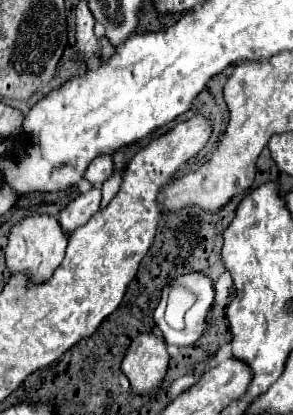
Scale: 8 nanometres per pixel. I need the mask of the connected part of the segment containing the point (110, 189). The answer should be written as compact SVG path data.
M114 170L112 172L112 176L102 184L102 206L100 208L104 208L110 200L112 200L112 196L118 192L118 188L120 188L120 180L122 178L122 174L118 172L118 170Z

